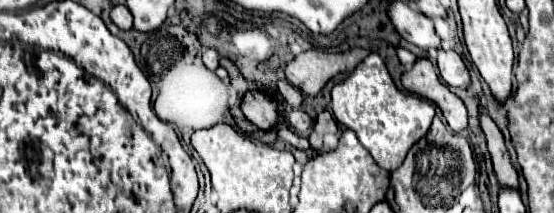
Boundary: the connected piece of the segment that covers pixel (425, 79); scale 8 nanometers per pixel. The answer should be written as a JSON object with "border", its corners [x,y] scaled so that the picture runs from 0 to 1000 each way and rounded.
{"border":[[[758,272],[740,338],[726,347],[726,404],[736,432],[783,479],[801,526],[801,554],[819,620],[830,620],[845,592],[838,479],[805,394],[798,394],[773,272]]]}

